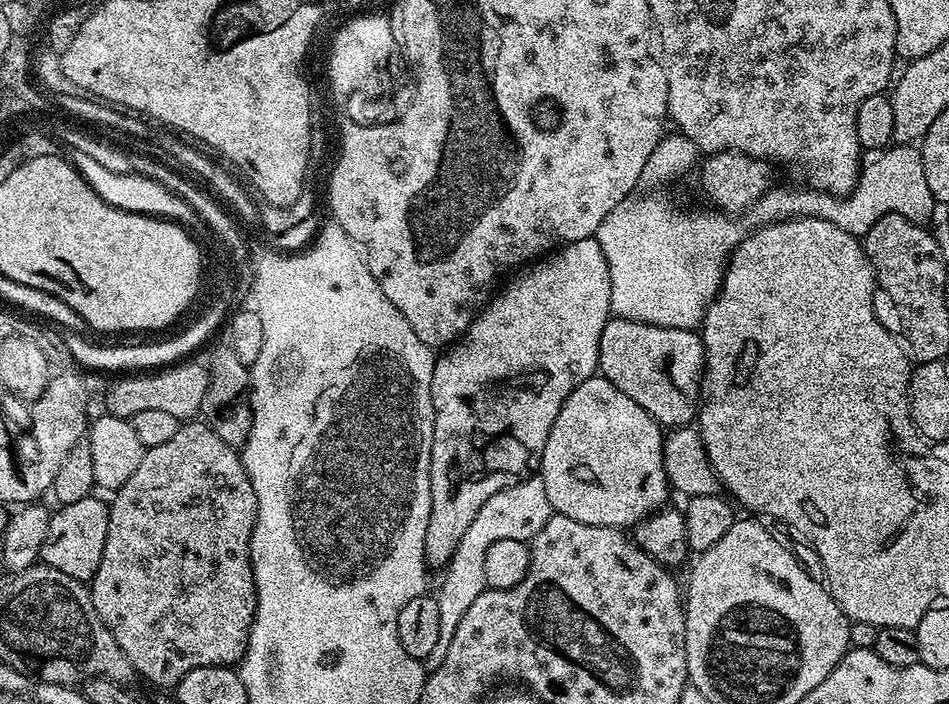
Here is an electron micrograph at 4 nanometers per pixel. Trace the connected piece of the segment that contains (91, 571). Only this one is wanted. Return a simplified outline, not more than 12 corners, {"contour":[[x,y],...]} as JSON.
{"contour":[[93,494],[49,515],[40,560],[90,582],[109,505]]}

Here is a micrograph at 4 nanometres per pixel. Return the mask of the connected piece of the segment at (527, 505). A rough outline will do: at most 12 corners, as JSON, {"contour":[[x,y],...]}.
{"contour":[[532,478],[494,494],[470,522],[438,591],[442,637],[488,587],[502,538],[531,542],[553,514]]}

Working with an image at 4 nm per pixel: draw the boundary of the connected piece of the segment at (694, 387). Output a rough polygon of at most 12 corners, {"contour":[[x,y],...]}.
{"contour":[[610,318],[599,375],[665,429],[697,419],[699,331]]}

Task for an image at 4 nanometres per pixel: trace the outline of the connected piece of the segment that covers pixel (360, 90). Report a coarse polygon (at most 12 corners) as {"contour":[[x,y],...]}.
{"contour":[[348,18],[328,86],[349,123],[381,123],[396,52],[391,19]]}

